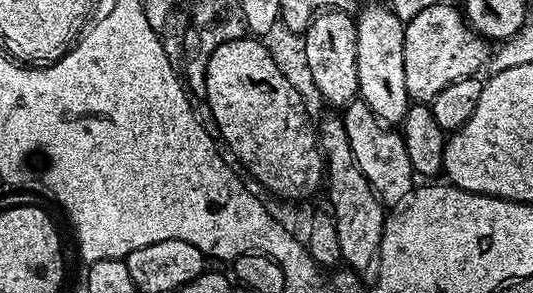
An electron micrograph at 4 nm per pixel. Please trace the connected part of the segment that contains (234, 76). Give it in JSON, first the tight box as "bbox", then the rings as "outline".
{"bbox":[205,38,325,200],"outline":[[[257,38],[248,39],[222,40],[211,51],[205,78],[205,100],[213,115],[212,123],[217,124],[216,135],[221,135],[226,146],[233,151],[232,159],[238,165],[241,163],[263,187],[270,188],[275,195],[285,200],[301,200],[311,195],[317,187],[322,187],[325,178],[325,158],[317,140],[315,120],[308,116],[302,98],[283,78],[262,41]]]}

